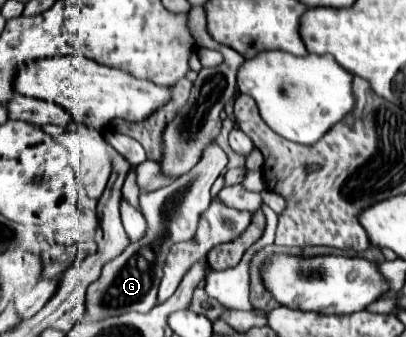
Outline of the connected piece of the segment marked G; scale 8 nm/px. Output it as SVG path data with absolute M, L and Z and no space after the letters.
M210 143L208 151L204 151L200 163L184 173L176 183L156 189L152 193L140 193L140 207L148 221L148 235L138 243L130 243L118 257L110 259L104 267L100 277L90 283L86 291L86 317L88 319L108 319L114 315L122 315L124 311L150 311L156 305L156 287L162 275L164 255L168 247L178 241L188 241L196 233L198 217L208 209L210 187L216 177L224 171L228 159L226 153L216 145Z

